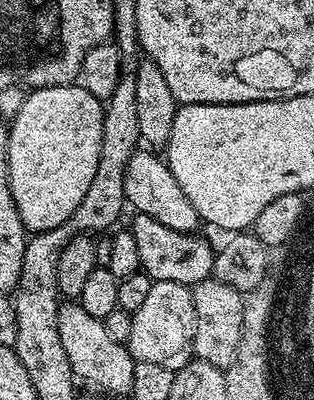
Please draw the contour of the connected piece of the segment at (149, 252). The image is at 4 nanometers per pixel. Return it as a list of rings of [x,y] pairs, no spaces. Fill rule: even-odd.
[[[136,214],[130,223],[134,240],[138,244],[138,260],[143,273],[150,275],[153,282],[177,282],[189,288],[197,286],[202,280],[213,277],[212,265],[216,259],[216,250],[199,233],[183,234],[158,224],[145,214]]]

